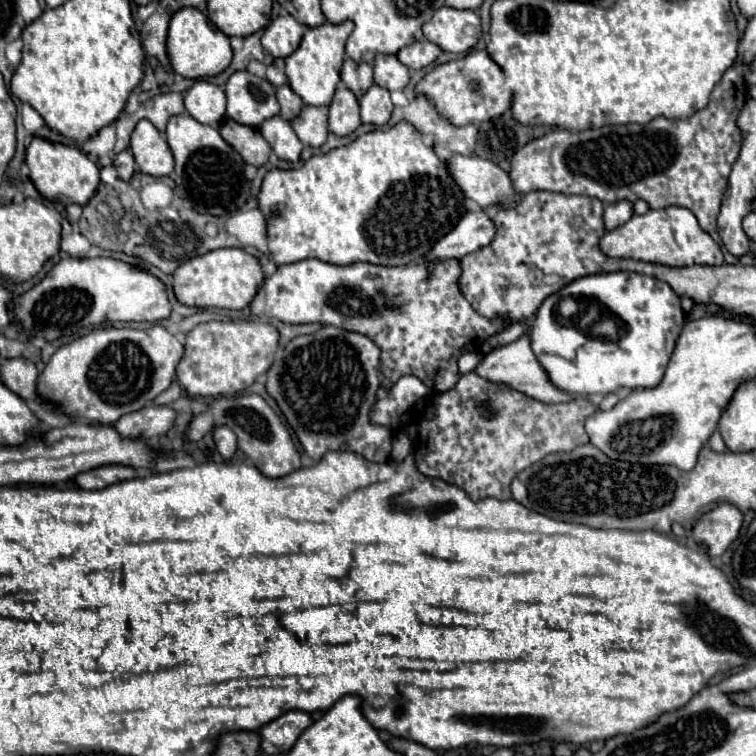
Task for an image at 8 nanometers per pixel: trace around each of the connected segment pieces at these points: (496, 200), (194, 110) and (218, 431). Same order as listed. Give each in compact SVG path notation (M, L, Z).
M455 155L447 161L447 167L463 193L477 201L483 209L515 207L523 199L523 195L515 191L509 173L493 161L477 155Z
M197 81L185 91L185 109L193 119L205 125L219 125L225 119L225 93L209 81Z
M215 427L213 441L215 441L219 453L223 455L223 459L229 459L237 449L237 437L233 435L233 431L229 427Z

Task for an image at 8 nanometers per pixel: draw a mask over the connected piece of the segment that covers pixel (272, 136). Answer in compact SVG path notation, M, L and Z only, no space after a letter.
M279 115L273 119L267 119L261 127L259 127L261 135L265 137L265 141L271 145L271 149L277 153L279 159L291 161L291 163L299 163L299 155L303 151L303 143L297 139L293 127L289 121L281 119Z

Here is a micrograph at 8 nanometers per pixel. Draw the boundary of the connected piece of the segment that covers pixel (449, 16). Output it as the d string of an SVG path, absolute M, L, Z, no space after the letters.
M441 7L433 19L423 25L425 39L439 45L449 53L467 53L475 47L481 35L481 19L477 11L459 11L453 7Z

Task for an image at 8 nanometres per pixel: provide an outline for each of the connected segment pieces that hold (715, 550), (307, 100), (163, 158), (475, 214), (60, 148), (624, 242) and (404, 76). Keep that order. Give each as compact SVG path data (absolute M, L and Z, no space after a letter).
M721 503L705 513L693 527L693 539L709 547L711 557L721 557L737 539L743 525L743 513L731 503Z
M345 21L341 25L323 23L321 27L309 27L303 35L299 49L285 59L285 73L289 79L289 87L301 95L305 105L329 105L339 83L339 73L345 57L345 41L353 31L353 23Z
M141 119L135 127L131 135L131 151L141 173L165 177L173 171L173 153L161 133L147 119Z
M471 211L467 213L451 233L447 233L441 241L433 245L433 249L425 255L425 259L445 261L451 257L465 257L479 247L485 247L493 241L495 223L487 211Z
M33 137L31 145L27 147L27 159L29 167L29 177L37 191L51 201L59 201L63 205L75 203L75 205L85 205L97 191L99 185L99 167L77 147L61 145L61 143L51 143L41 137Z
M665 207L659 211L647 211L645 215L633 215L625 225L605 233L599 245L607 257L639 259L667 267L725 263L721 247L713 241L709 233L699 227L695 215L685 207Z
M377 55L373 69L375 83L389 91L403 89L409 83L409 69L395 55Z

